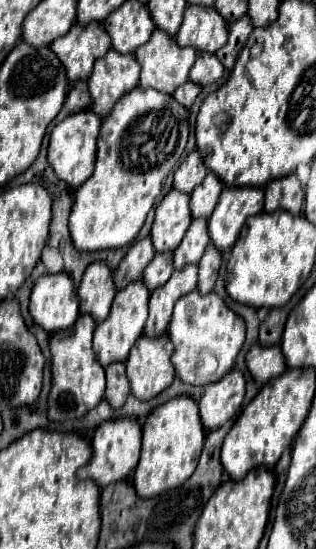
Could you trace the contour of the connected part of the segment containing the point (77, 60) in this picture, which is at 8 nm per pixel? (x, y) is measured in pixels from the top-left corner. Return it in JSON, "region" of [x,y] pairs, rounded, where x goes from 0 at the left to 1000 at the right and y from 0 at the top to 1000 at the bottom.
{"region":[[[247,42],[196,67],[184,67],[158,89],[209,122],[222,148],[278,144],[304,104],[323,104],[348,89],[348,71],[316,42],[253,49]]]}

